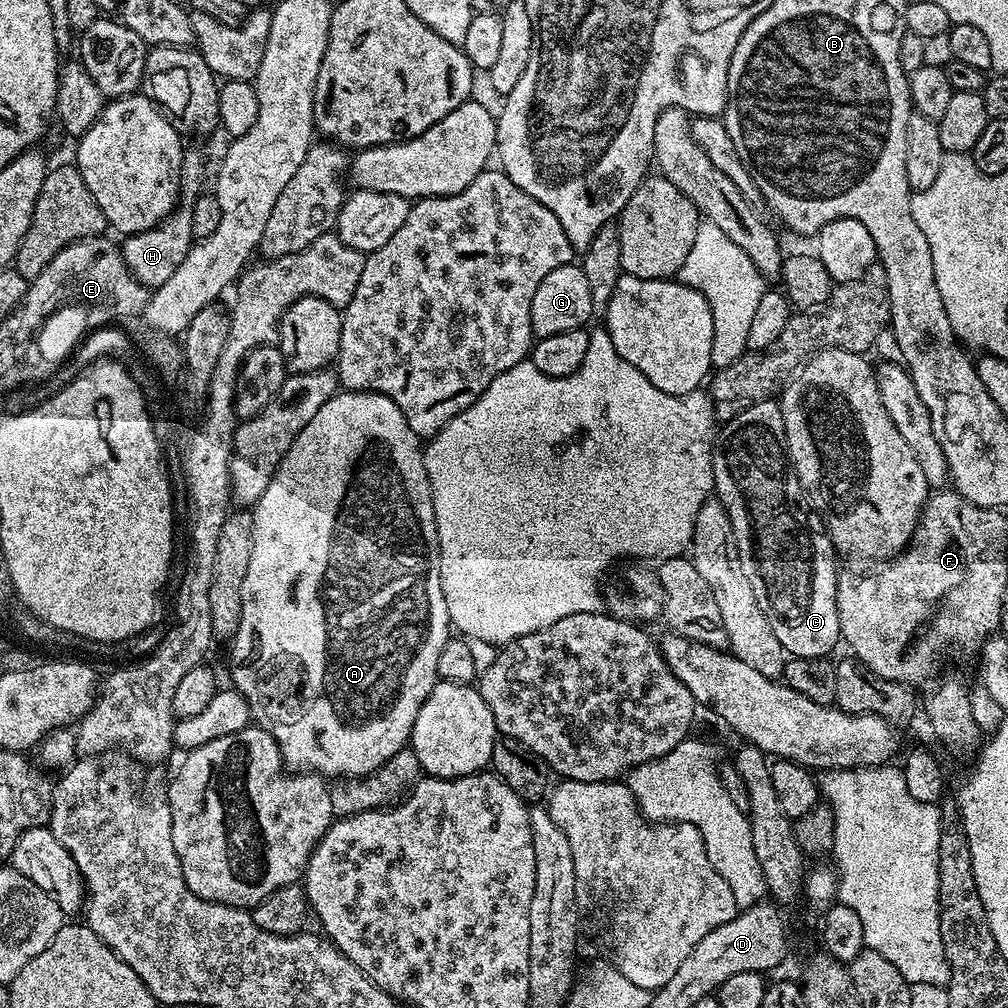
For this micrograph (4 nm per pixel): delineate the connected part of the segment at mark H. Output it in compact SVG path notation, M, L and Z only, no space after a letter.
M192 150L185 151L184 165L180 171L180 200L184 201L173 210L161 224L145 232L136 232L132 236L124 236L120 244L120 253L135 280L149 290L163 286L168 279L182 266L182 258L193 246L192 238L192 206L191 202L202 195L200 186L204 182L205 157Z

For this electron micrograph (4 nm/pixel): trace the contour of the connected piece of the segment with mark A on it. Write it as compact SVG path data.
M337 391L336 395L330 398L330 402L326 402L320 407L318 414L314 414L314 418L310 418L310 422L306 422L304 429L296 435L290 450L286 450L286 454L282 458L282 462L278 466L270 486L266 486L266 494L262 494L262 498L258 498L258 502L251 509L251 514L253 518L253 545L250 546L250 564L247 567L246 576L241 586L241 622L238 623L236 635L230 640L232 657L228 660L228 668L232 671L233 681L231 680L231 683L236 691L241 692L246 698L246 702L252 711L252 720L255 721L259 728L269 732L274 738L274 742L278 742L280 757L282 757L289 769L295 770L300 774L319 774L325 778L355 778L370 774L374 770L378 770L378 766L385 764L391 756L398 754L398 750L402 750L411 741L414 718L418 718L418 710L422 706L422 702L426 702L430 690L438 682L436 674L438 670L438 654L442 654L442 646L446 646L446 642L450 639L446 594L442 594L440 543L438 542L438 530L436 529L436 519L434 518L432 487L428 481L426 466L424 465L421 437L416 436L414 430L410 430L410 422L406 422L402 410L398 410L398 406L394 406L394 402L390 402L390 398L386 398L382 393Z

